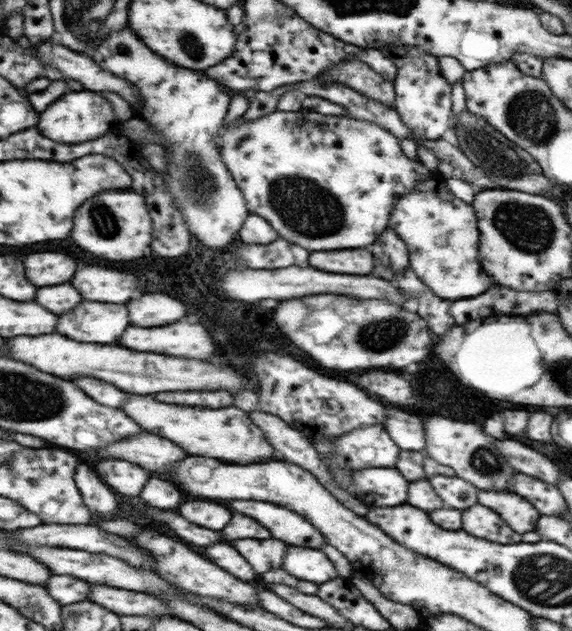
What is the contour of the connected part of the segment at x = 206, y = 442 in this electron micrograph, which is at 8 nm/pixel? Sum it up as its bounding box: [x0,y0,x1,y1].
[122,396,275,464]

